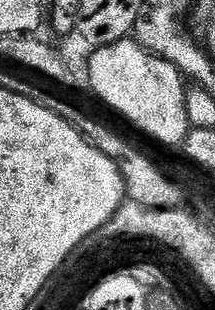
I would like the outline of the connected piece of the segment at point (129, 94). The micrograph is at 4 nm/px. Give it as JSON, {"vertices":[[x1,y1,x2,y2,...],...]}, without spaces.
{"vertices":[[131,37,123,38,109,46,98,46,91,51,92,59,88,62,88,82,92,90,112,110,117,110,128,122,133,122,144,134,149,134,156,142,164,146,179,147,191,129,189,117,186,114,185,96,186,82,178,68,170,64,165,58,159,58,145,50,139,42]]}

